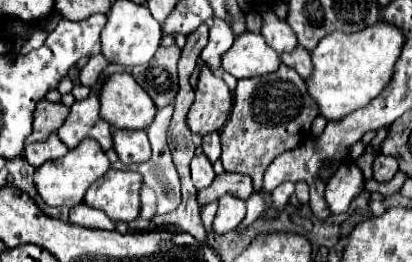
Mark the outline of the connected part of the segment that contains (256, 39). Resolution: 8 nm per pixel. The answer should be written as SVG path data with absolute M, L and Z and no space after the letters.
M245 30L245 34L239 34L229 48L229 54L221 58L223 70L233 74L235 78L263 76L275 72L279 64L279 54L271 46L267 46L265 38L249 30Z

